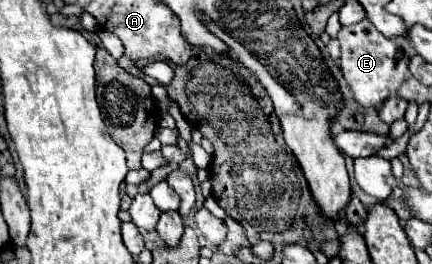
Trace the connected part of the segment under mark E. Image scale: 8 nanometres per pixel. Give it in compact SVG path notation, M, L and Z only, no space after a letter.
M363 19L361 23L353 27L341 27L339 31L339 43L341 43L341 59L339 67L341 73L353 93L353 99L363 109L379 109L385 99L403 85L409 71L409 59L416 55L416 49L408 37L385 37L381 35L369 19Z

